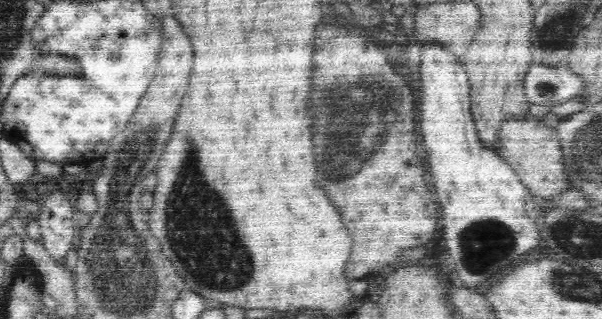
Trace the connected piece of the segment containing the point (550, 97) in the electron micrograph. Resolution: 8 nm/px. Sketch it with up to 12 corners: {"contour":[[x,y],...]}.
{"contour":[[566,63],[532,64],[524,86],[531,104],[548,106],[584,92]]}

